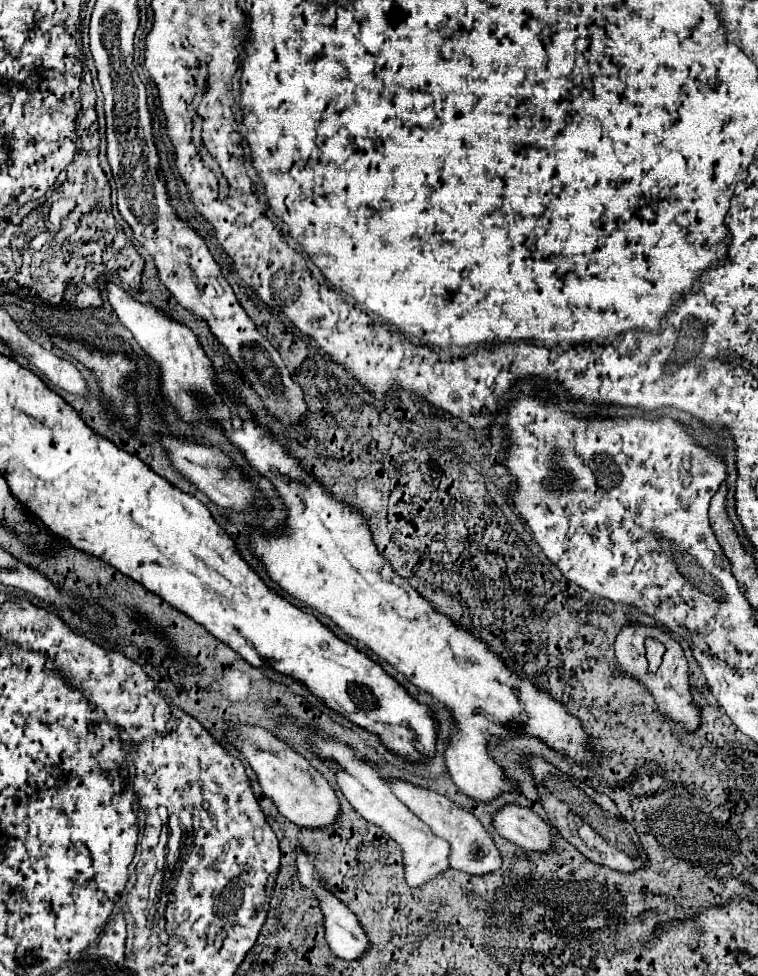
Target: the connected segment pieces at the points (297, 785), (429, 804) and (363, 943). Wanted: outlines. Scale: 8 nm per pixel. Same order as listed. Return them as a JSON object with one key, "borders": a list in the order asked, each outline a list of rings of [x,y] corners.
{"borders":[[[[268,734],[268,752],[242,752],[258,776],[262,792],[272,798],[278,812],[302,828],[332,828],[340,814],[340,802],[332,784],[304,756],[296,756],[292,748],[280,744]]],[[[392,780],[388,782],[392,792],[426,824],[430,826],[430,830],[446,840],[450,846],[452,846],[452,868],[460,870],[460,872],[466,872],[466,874],[472,874],[472,876],[484,876],[484,874],[490,874],[494,870],[498,870],[502,866],[502,856],[494,844],[494,840],[488,836],[488,832],[484,830],[484,826],[480,824],[480,820],[458,808],[452,800],[432,792],[432,790],[426,790],[426,788],[420,788],[420,786],[412,786],[408,782],[402,782],[402,780]]],[[[298,850],[296,862],[298,862],[298,880],[300,880],[306,888],[310,888],[310,890],[318,896],[318,900],[320,900],[320,908],[322,908],[324,920],[326,920],[326,922],[324,922],[324,926],[326,926],[326,940],[328,940],[328,946],[332,948],[332,952],[334,952],[338,958],[342,958],[342,960],[358,960],[358,958],[362,958],[364,952],[370,948],[370,940],[368,940],[364,928],[360,926],[356,914],[352,914],[352,912],[318,880],[318,876],[316,876],[316,872],[314,872],[314,864],[312,864],[312,860],[308,858],[308,854],[304,854],[302,850]]]]}

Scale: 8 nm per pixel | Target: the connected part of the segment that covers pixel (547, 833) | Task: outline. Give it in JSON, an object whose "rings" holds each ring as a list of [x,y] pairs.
{"rings":[[[514,804],[504,806],[494,814],[494,828],[498,830],[498,834],[528,852],[554,854],[556,850],[552,828],[530,808],[520,808]]]}

